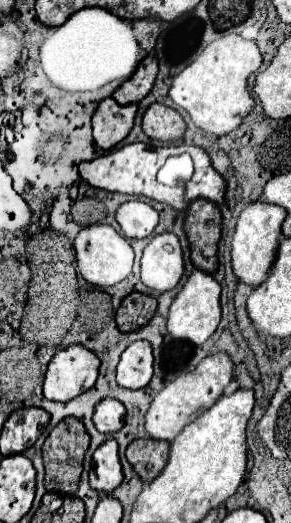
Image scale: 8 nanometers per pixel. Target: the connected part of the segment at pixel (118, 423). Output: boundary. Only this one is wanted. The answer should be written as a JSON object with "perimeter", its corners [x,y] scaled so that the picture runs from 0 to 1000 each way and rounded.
{"perimeter":[[[388,761],[347,765],[326,776],[326,795],[320,795],[326,818],[354,830],[409,826],[423,818],[423,807],[430,807],[430,788],[436,784],[409,765],[388,765]]]}

